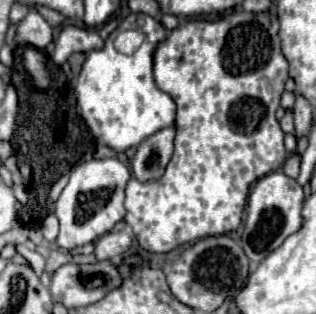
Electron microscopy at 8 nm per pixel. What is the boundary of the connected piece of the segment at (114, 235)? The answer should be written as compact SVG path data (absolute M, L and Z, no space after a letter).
M126 230L110 232L110 234L104 234L96 242L94 254L98 260L118 260L118 256L124 256L130 246L132 246L132 234L130 232L126 232Z

